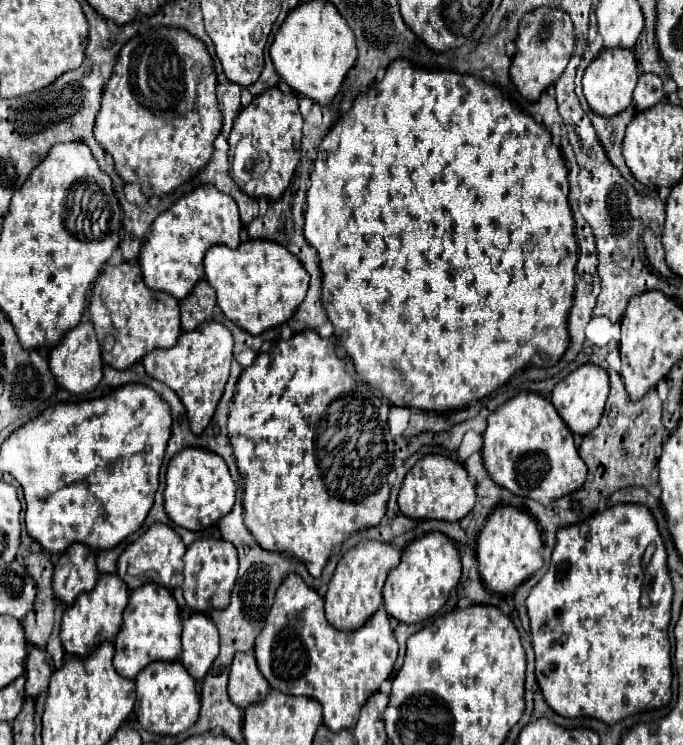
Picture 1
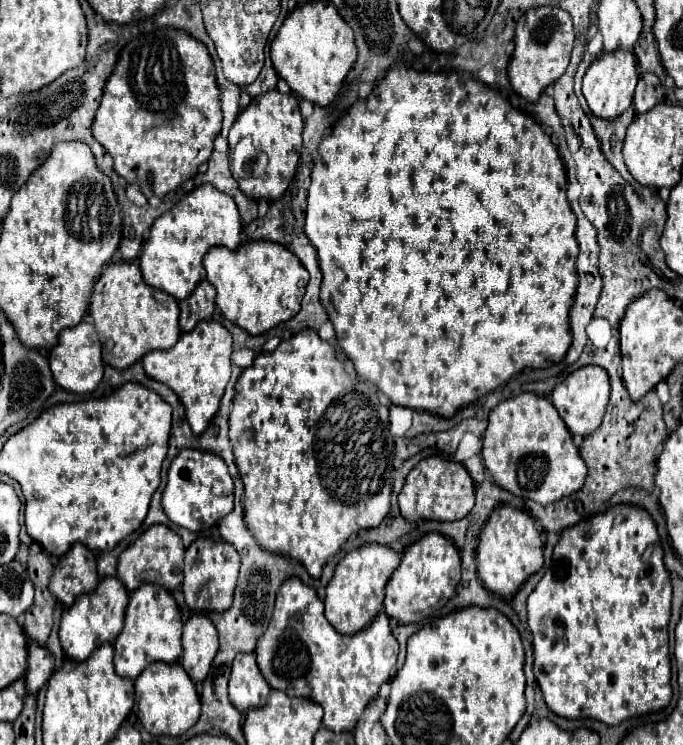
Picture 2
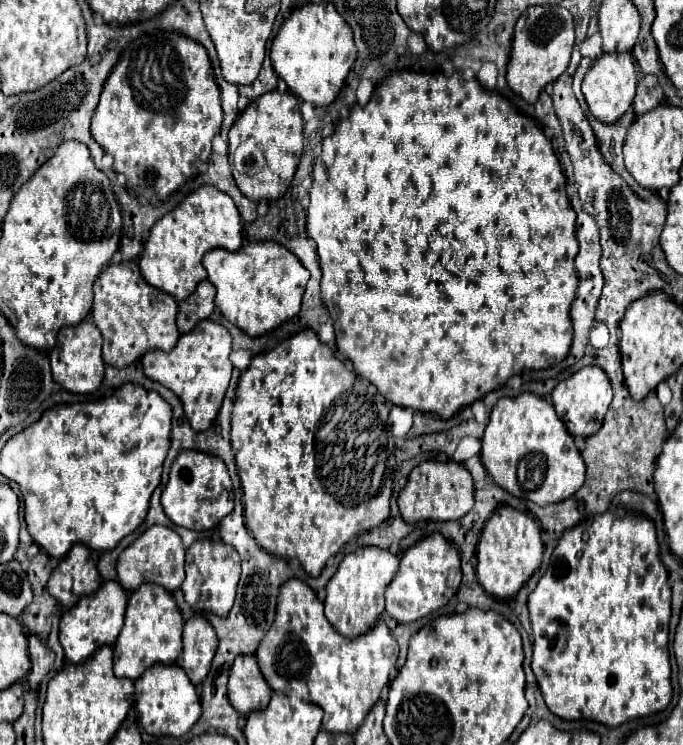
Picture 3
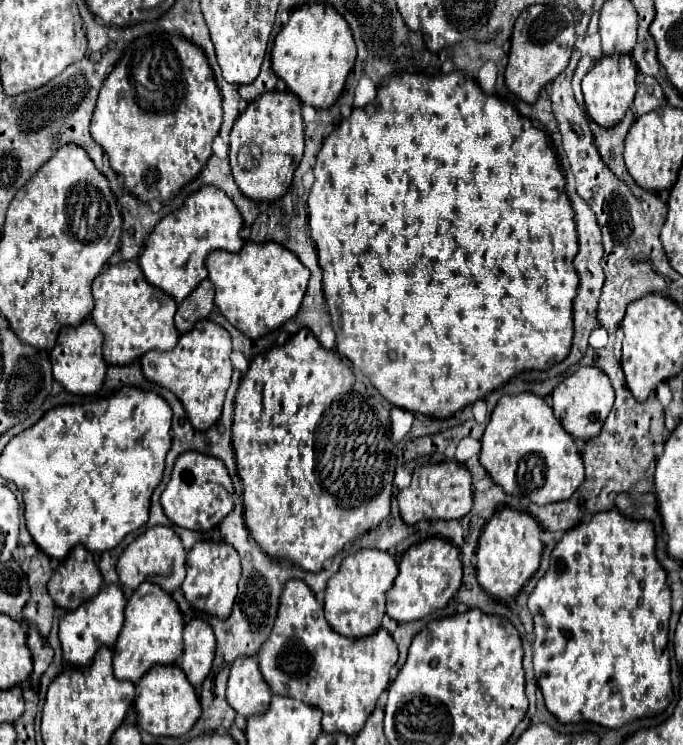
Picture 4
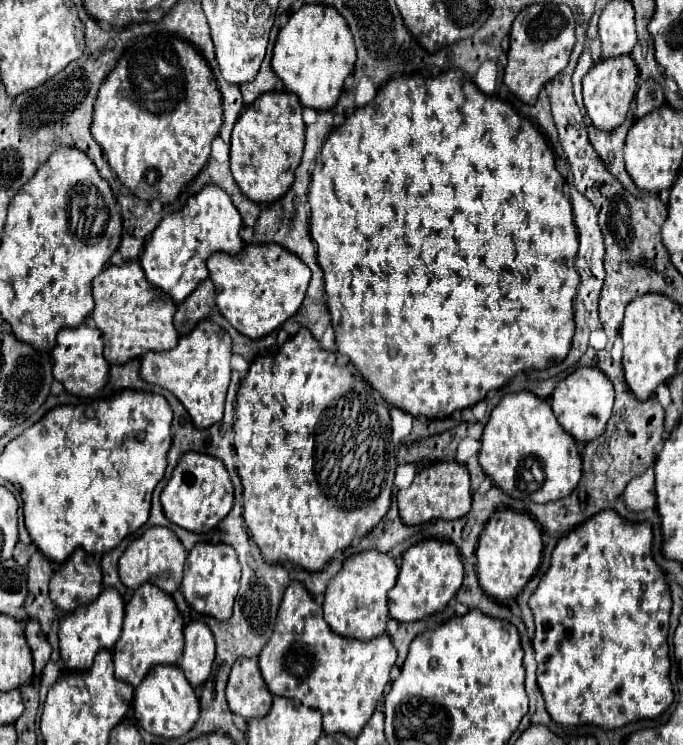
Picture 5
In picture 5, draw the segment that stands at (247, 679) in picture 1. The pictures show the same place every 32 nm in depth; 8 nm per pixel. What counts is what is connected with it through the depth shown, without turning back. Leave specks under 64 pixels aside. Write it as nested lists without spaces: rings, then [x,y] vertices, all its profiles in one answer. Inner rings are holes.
[[[240,658],[230,670],[230,680],[226,688],[228,706],[234,714],[244,720],[266,716],[272,706],[272,694],[260,674],[258,660]]]

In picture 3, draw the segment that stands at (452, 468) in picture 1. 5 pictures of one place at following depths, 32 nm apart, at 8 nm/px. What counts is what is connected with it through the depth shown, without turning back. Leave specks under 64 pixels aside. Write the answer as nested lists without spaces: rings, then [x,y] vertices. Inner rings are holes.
[[[424,460],[420,462],[408,476],[408,484],[398,494],[400,514],[406,522],[418,520],[458,520],[464,518],[474,504],[474,484],[470,472],[464,464],[458,462],[440,462],[440,460]]]

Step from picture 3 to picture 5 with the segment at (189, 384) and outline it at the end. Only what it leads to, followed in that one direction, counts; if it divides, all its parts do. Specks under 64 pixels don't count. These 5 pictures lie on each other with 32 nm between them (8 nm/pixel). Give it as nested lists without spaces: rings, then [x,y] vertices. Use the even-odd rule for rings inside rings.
[[[200,320],[196,328],[184,336],[176,348],[168,352],[148,352],[142,356],[140,376],[150,382],[170,390],[188,410],[196,428],[208,428],[222,420],[226,390],[230,384],[230,356],[232,346],[228,340],[228,332],[216,326],[210,320]]]

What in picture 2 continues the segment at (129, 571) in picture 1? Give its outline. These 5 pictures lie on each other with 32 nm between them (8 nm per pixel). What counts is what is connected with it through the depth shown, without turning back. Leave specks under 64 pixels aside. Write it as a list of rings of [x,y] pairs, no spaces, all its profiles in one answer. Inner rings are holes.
[[[154,524],[150,526],[134,544],[130,544],[118,558],[118,578],[124,582],[124,586],[132,592],[136,590],[140,584],[152,582],[152,584],[160,584],[166,590],[174,590],[182,584],[182,566],[184,566],[184,544],[182,538],[170,530],[164,524]]]

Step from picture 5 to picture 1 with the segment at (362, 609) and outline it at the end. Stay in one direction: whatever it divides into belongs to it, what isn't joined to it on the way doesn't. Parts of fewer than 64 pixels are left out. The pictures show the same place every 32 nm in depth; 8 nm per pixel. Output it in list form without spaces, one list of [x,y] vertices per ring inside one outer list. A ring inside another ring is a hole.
[[[362,540],[350,548],[336,566],[336,572],[328,584],[326,592],[326,620],[344,632],[360,628],[380,606],[382,606],[382,586],[386,574],[398,566],[400,552],[392,544],[376,544],[376,540]]]

